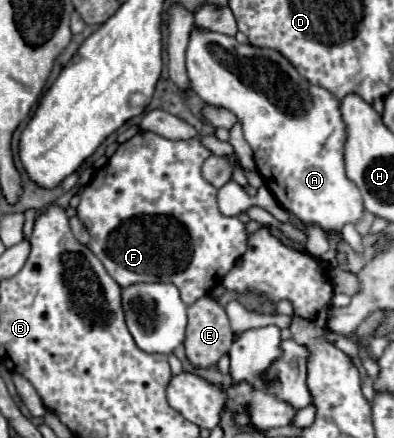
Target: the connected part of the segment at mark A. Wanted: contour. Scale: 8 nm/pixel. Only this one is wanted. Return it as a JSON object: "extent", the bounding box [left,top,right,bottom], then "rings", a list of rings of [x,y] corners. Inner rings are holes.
{"extent":[186,31,364,231],"rings":[[[192,31],[190,35],[190,45],[188,45],[188,51],[186,51],[186,69],[188,69],[188,77],[190,77],[190,83],[192,83],[192,91],[204,99],[208,105],[212,107],[220,107],[220,109],[228,109],[232,111],[238,121],[242,123],[242,131],[244,131],[244,139],[248,141],[248,145],[252,147],[254,151],[254,161],[256,161],[256,169],[260,173],[260,177],[264,179],[264,183],[268,185],[268,189],[272,191],[272,195],[276,197],[276,201],[292,215],[296,215],[306,227],[310,225],[318,225],[322,231],[342,231],[344,225],[348,223],[358,223],[364,215],[364,203],[362,203],[362,195],[358,191],[358,187],[346,177],[346,169],[344,169],[344,145],[346,145],[346,125],[342,121],[342,115],[340,115],[340,103],[338,99],[326,91],[324,87],[316,87],[316,85],[310,85],[298,71],[296,67],[276,49],[266,49],[266,47],[254,47],[250,43],[242,45],[238,43],[234,37],[228,37],[228,35],[222,35],[222,33],[210,33],[210,31]],[[300,81],[306,81],[306,91],[302,93],[300,89]]]}

